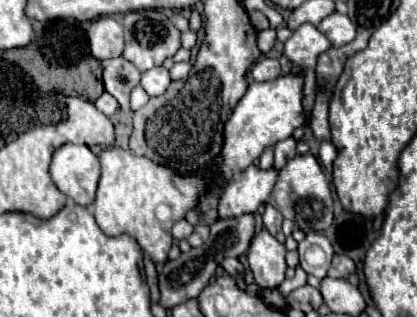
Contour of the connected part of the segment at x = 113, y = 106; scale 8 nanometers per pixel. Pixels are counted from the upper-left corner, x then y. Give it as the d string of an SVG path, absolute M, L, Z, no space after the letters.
M103 92L103 94L95 100L95 106L97 106L103 114L107 114L107 116L113 116L113 114L119 110L119 102L115 102L115 98L111 98L111 94L107 94L107 92Z

